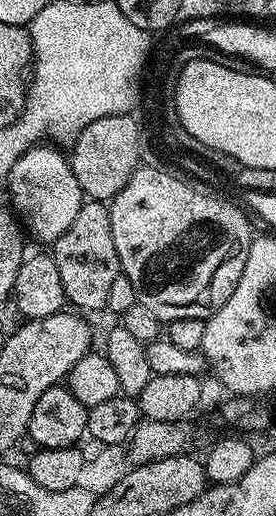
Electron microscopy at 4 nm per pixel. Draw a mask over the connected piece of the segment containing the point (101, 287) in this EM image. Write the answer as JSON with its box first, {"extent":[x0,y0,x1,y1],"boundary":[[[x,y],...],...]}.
{"extent":[52,199,122,313],"boundary":[[[87,199],[72,226],[52,244],[52,255],[60,270],[60,282],[64,285],[67,301],[83,313],[101,313],[108,302],[112,282],[122,270],[116,254],[116,241],[112,238],[109,207],[103,201]]]}

